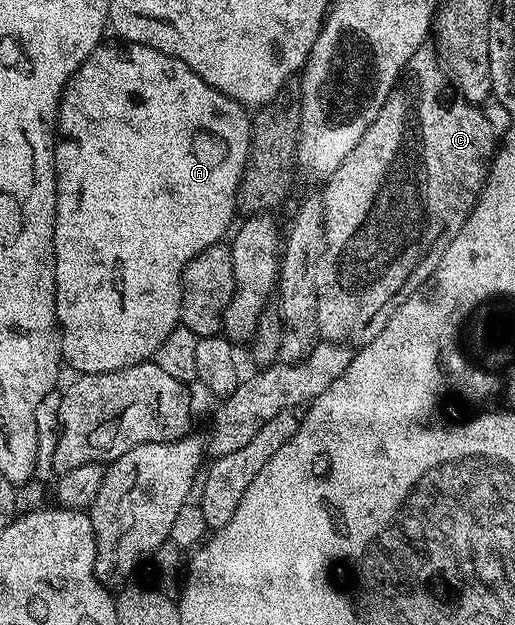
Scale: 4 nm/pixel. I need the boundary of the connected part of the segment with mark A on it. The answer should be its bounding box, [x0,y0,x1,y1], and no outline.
[55,42,251,373]

